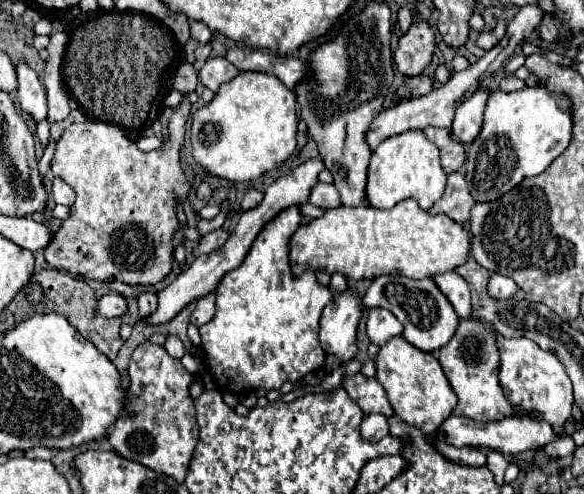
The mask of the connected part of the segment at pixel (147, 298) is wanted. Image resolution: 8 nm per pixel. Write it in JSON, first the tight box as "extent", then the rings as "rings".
{"extent":[138,293,158,319],"rings":[[[142,293],[138,297],[138,309],[140,309],[142,319],[146,319],[146,315],[152,315],[156,307],[158,307],[158,297],[154,293]]]}

